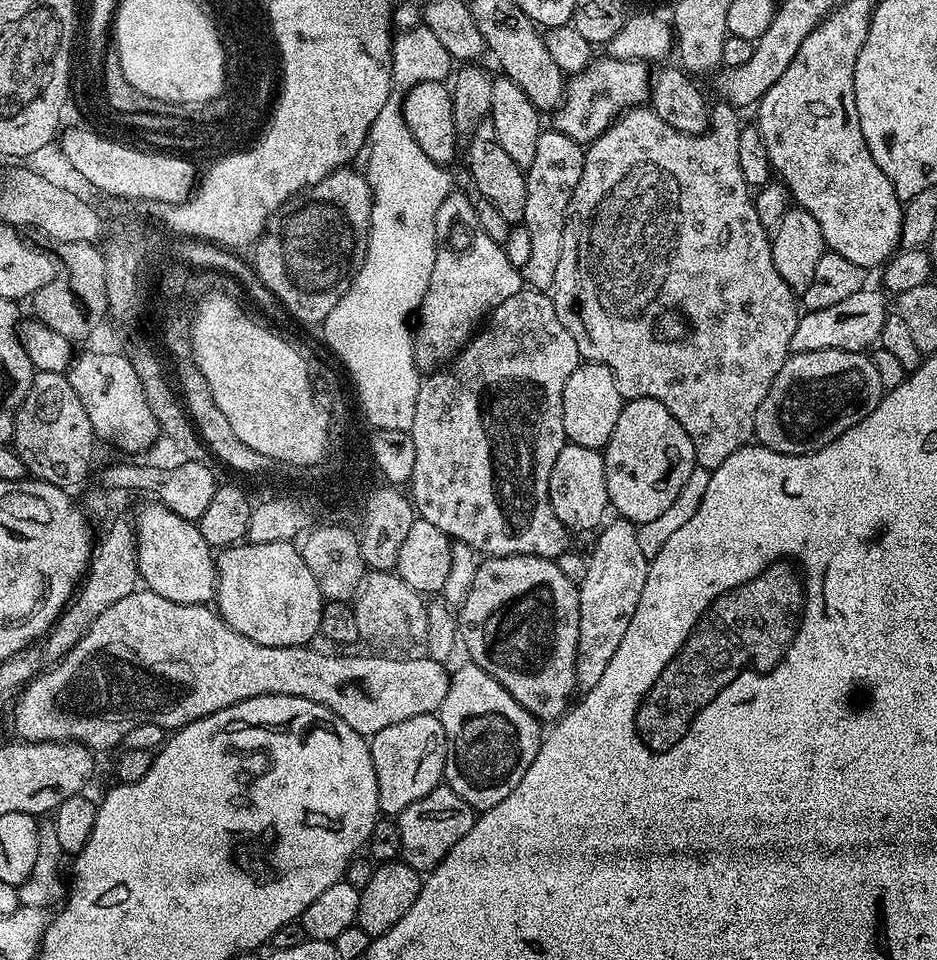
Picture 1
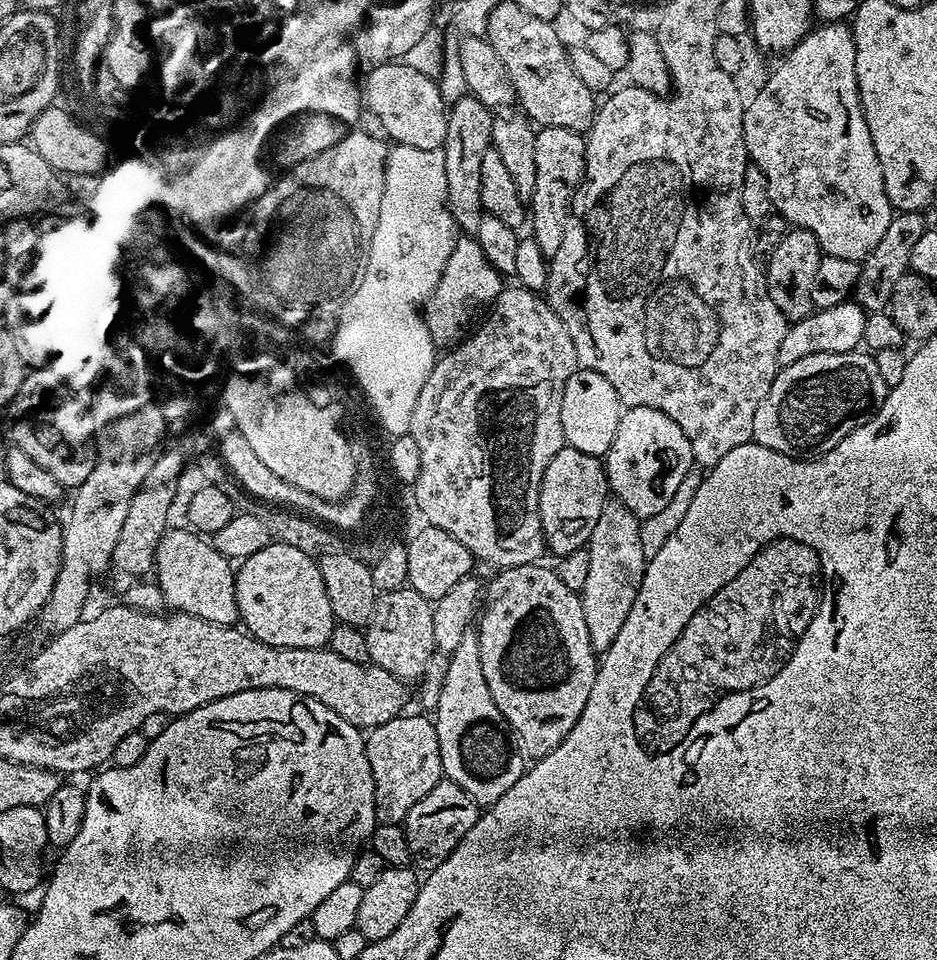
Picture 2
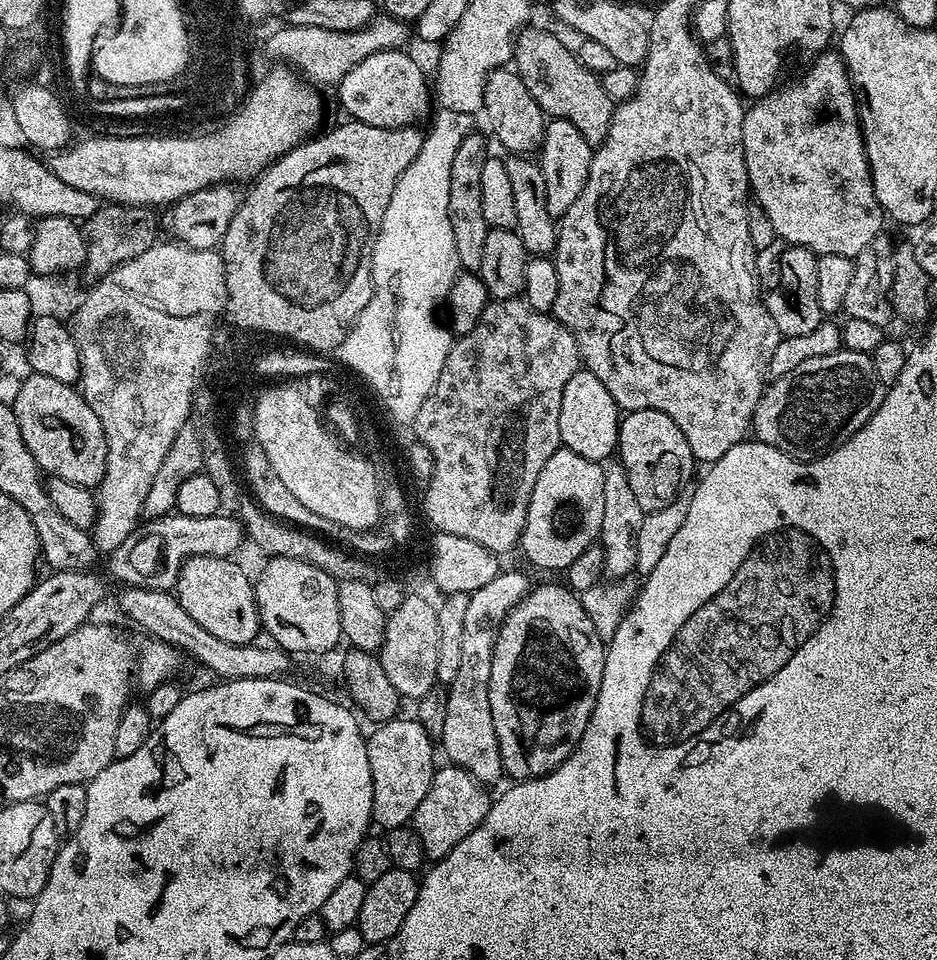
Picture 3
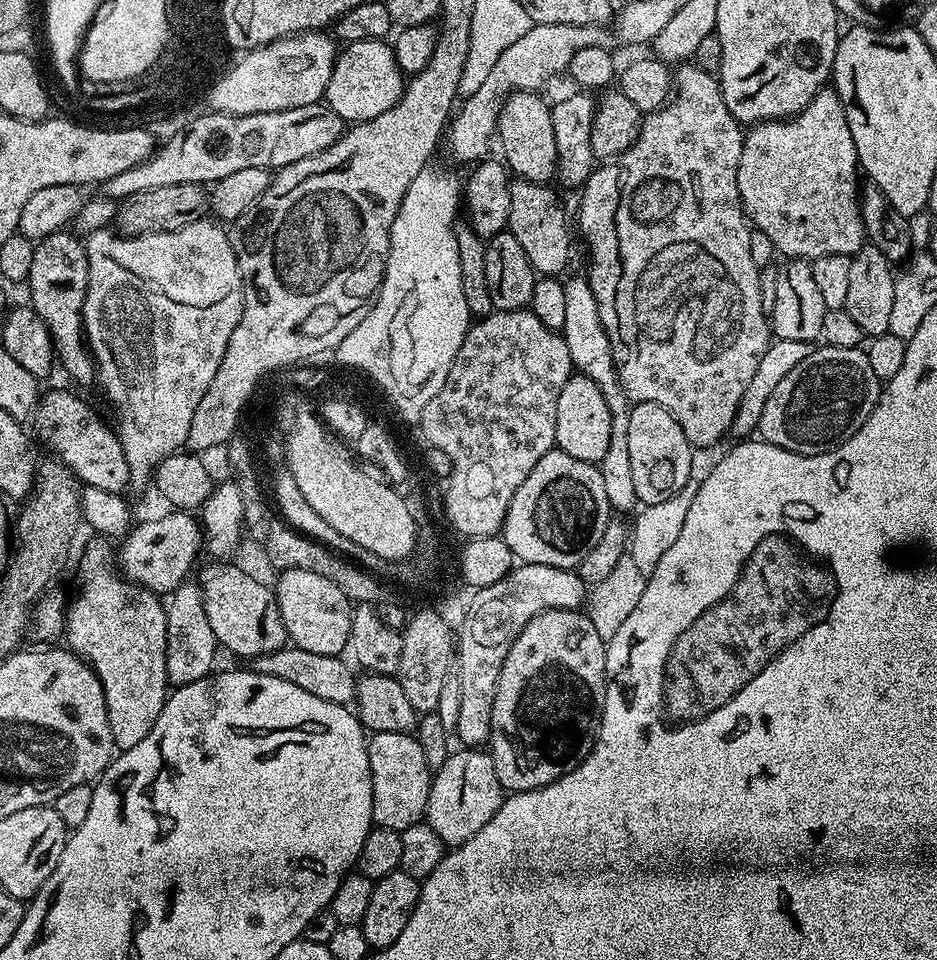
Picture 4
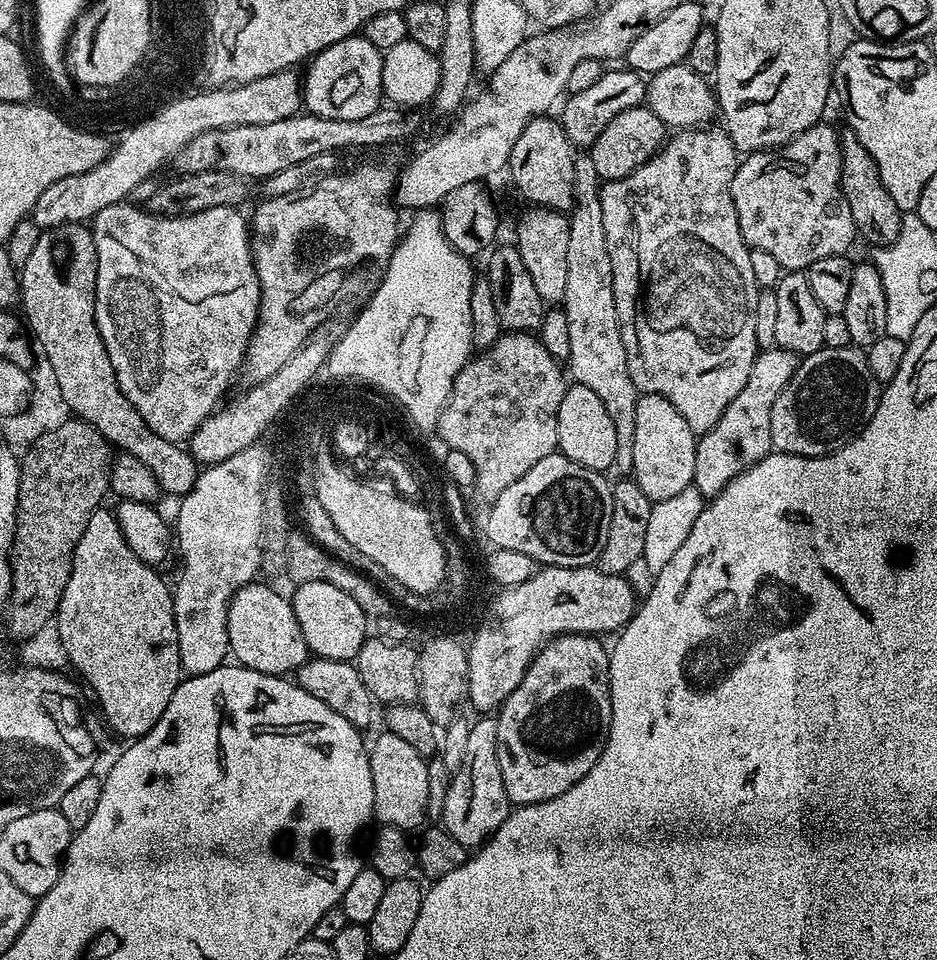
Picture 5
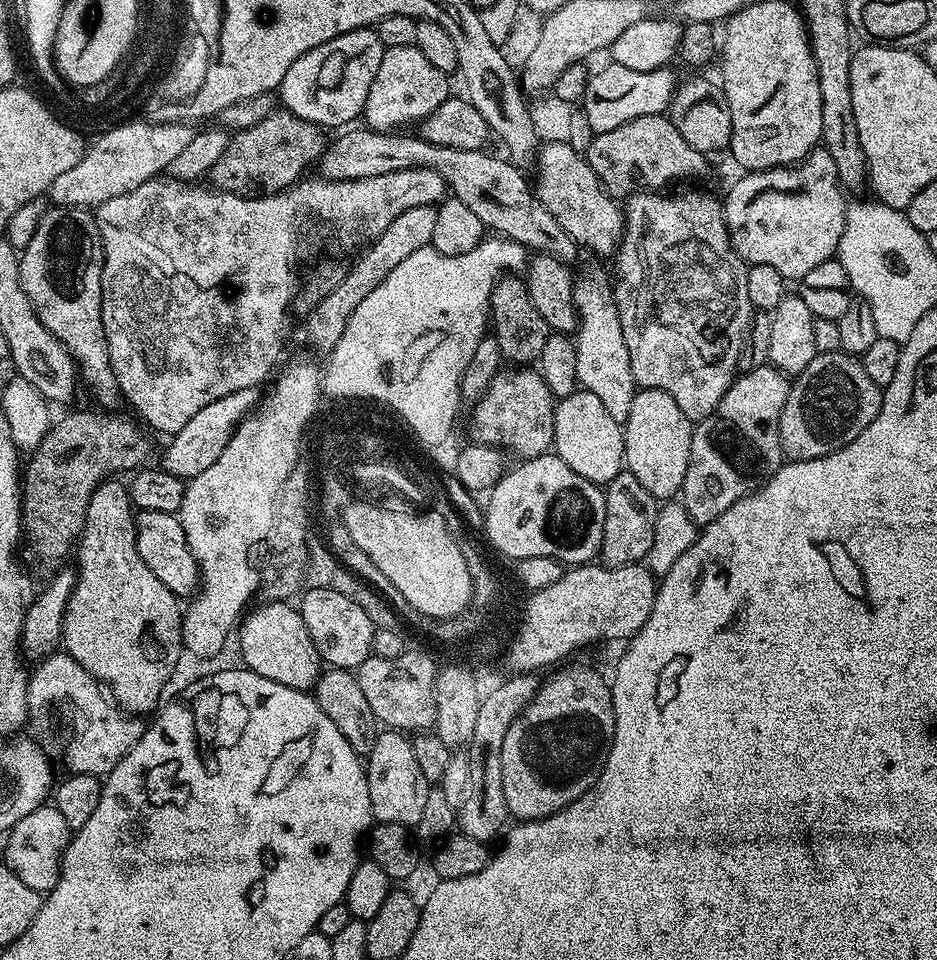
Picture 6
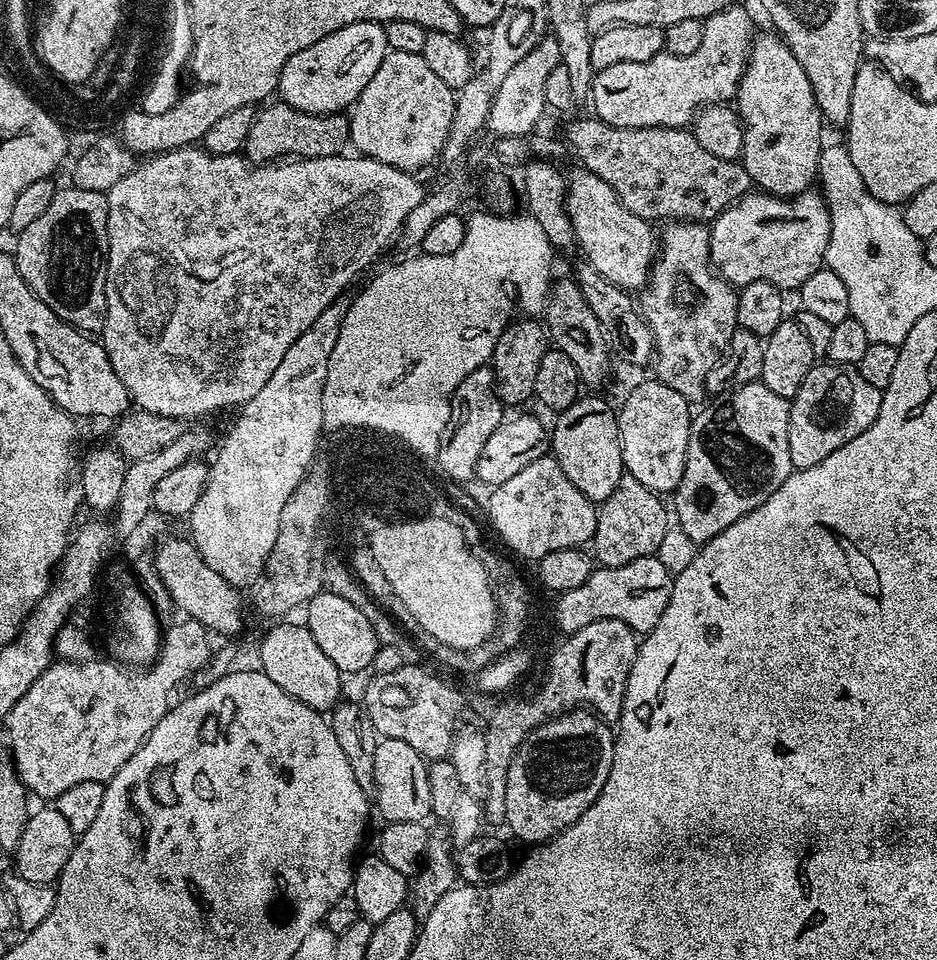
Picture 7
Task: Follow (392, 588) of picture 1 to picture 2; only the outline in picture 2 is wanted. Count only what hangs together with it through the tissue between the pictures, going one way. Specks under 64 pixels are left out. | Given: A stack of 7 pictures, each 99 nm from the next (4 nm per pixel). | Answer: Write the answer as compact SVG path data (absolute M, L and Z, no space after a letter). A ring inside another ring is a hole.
M407 586L383 593L377 599L364 632L369 661L382 666L382 670L390 670L390 674L402 681L419 681L426 662L438 651L434 640L432 609L433 605L425 596Z

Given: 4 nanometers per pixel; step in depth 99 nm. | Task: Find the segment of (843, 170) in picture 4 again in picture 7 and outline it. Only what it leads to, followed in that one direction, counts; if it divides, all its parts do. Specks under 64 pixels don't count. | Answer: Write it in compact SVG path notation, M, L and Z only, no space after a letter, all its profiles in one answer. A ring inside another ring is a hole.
M753 190L748 195L743 196L741 200L737 200L735 204L731 204L721 216L711 221L708 237L710 238L710 254L712 255L712 266L733 286L743 286L761 280L762 282L770 282L774 286L778 286L782 290L799 290L802 282L806 282L806 278L810 278L810 274L814 274L818 269L825 267L826 261L824 255L828 249L830 242L830 226L832 225L832 215L828 213L828 204L824 200L823 195L819 191L809 190L799 192L797 196L775 196L770 192L763 190Z

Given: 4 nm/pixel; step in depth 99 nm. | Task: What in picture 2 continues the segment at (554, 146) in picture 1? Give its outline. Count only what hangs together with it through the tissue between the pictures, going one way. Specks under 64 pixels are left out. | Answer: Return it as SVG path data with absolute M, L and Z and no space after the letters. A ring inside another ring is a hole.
M540 128L536 134L534 163L538 179L534 182L534 194L530 201L530 235L538 242L542 254L549 258L558 254L558 246L562 246L562 234L566 230L576 187L584 181L584 142L585 137L581 133L565 128Z

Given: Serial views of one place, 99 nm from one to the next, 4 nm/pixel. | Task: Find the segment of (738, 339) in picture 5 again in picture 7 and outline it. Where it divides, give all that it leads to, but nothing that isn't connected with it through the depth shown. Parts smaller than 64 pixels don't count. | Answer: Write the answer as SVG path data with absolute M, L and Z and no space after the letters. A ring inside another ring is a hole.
M678 220L665 223L663 228L664 233L661 231L658 236L658 255L653 259L646 287L639 293L638 307L652 335L656 355L655 379L670 386L670 390L678 390L678 394L685 396L688 401L696 402L700 395L705 395L704 383L710 370L721 363L722 357L727 353L730 338L738 327L738 292L713 268L709 229L703 223Z

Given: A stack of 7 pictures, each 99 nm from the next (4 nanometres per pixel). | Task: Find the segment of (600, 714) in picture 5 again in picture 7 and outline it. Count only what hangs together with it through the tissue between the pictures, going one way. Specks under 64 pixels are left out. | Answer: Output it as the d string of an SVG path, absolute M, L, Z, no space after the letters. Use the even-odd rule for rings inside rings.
M577 706L555 720L539 724L518 746L508 767L506 814L503 823L508 824L509 830L524 843L524 846L545 844L547 840L566 830L566 826L570 826L583 812L590 810L590 806L606 786L606 778L614 762L615 745L613 725L584 706Z

